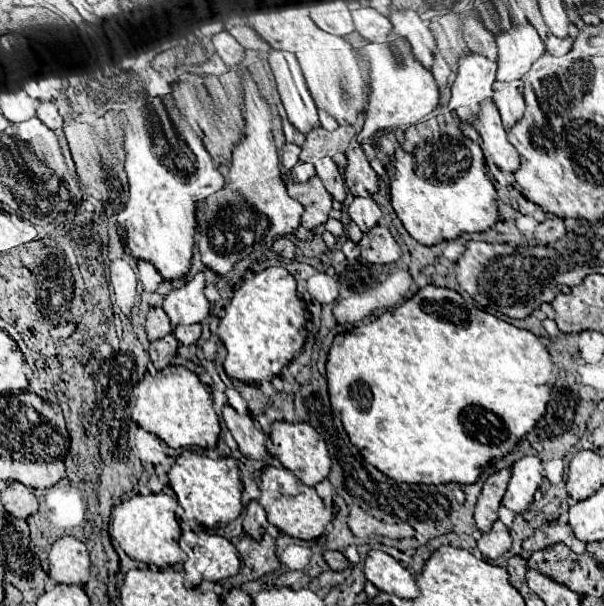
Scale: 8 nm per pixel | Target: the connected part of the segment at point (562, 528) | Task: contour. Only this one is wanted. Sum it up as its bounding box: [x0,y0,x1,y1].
[523,520,587,558]

